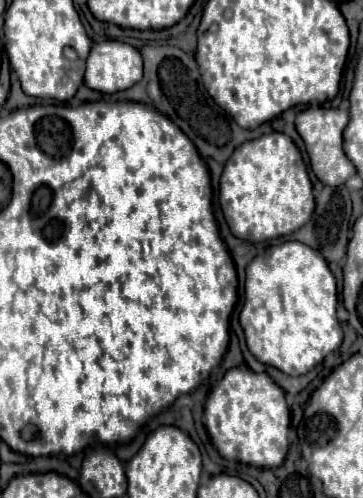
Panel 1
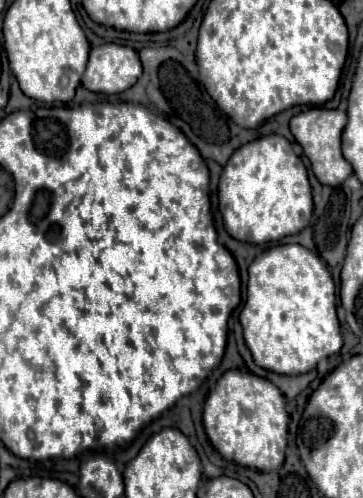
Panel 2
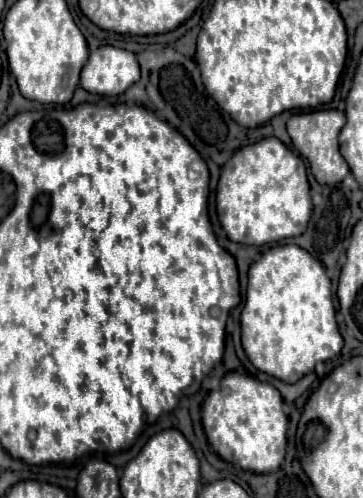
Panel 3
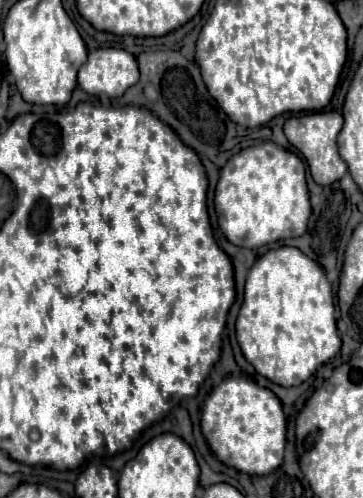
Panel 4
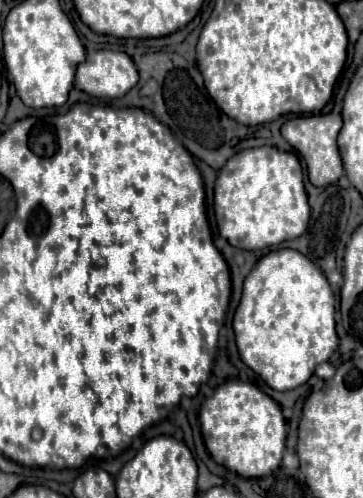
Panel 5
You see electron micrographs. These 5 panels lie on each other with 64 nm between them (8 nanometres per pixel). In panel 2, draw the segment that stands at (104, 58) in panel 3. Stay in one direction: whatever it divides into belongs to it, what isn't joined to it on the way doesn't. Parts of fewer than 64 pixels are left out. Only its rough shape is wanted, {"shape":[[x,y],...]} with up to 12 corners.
{"shape":[[128,46],[90,52],[82,86],[118,94],[142,74]]}

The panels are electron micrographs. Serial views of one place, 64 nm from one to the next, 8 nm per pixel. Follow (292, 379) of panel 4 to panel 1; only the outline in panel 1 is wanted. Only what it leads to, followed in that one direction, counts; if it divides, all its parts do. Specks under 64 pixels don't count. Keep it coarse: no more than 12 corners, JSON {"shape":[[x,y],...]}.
{"shape":[[302,242],[246,268],[248,350],[290,376],[342,344],[336,280]]}

